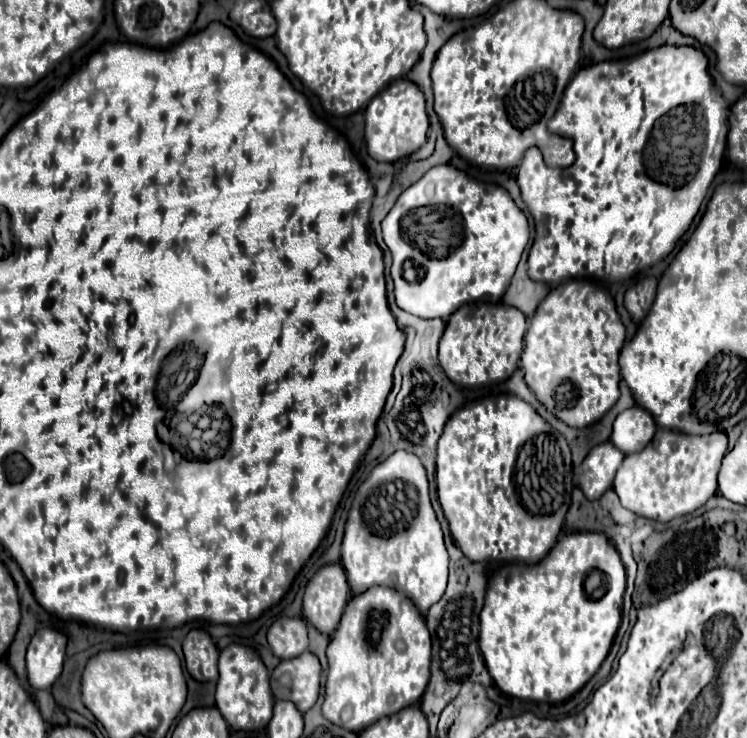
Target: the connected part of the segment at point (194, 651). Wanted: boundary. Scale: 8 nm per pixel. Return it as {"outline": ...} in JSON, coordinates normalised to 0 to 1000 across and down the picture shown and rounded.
{"outline":[[[256,854],[245,867],[245,886],[250,911],[264,924],[290,921],[290,892],[293,881],[274,854]]]}

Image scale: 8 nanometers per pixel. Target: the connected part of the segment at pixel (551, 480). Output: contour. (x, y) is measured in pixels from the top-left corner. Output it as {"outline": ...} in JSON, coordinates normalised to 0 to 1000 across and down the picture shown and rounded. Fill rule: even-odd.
{"outline":[[[687,534],[647,539],[633,550],[614,553],[596,575],[585,602],[585,672],[609,737],[631,762],[697,759],[719,764],[727,759],[754,715],[764,667],[764,610],[756,593],[697,539]]]}

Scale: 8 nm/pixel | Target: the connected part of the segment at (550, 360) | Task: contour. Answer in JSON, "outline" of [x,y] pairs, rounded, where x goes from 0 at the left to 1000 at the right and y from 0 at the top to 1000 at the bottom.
{"outline":[[[762,379],[740,390],[722,412],[703,453],[697,496],[719,542],[751,572],[783,580],[805,569],[829,539],[829,477],[837,442],[818,398],[802,382]]]}

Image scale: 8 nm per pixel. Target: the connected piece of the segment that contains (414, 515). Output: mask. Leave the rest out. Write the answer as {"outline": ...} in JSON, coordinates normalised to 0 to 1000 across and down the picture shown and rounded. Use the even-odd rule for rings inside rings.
{"outline":[[[531,610],[515,626],[502,631],[491,650],[481,659],[467,702],[462,710],[462,726],[456,740],[456,767],[465,775],[465,789],[473,805],[486,805],[491,797],[510,791],[542,802],[561,829],[569,835],[577,818],[588,816],[598,794],[598,764],[601,753],[593,737],[593,721],[585,707],[582,691],[574,678],[574,656],[564,623],[550,615]]]}

